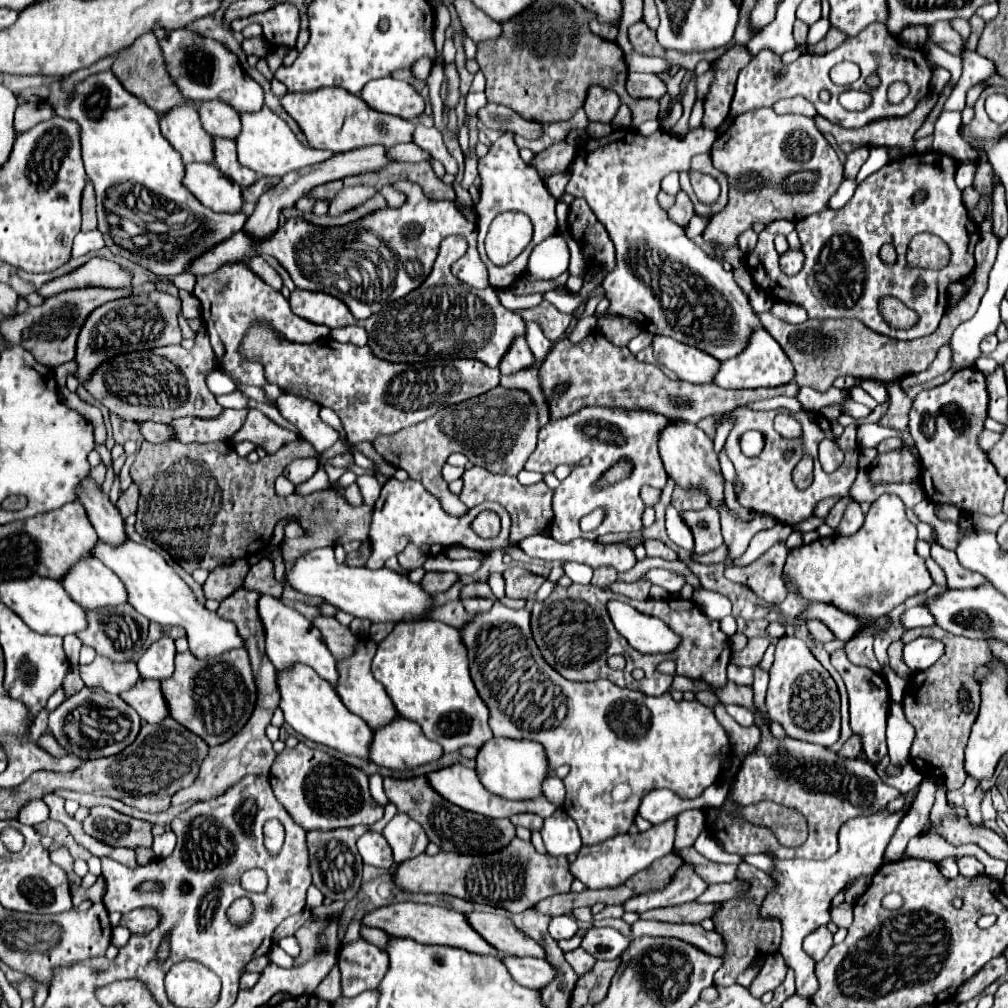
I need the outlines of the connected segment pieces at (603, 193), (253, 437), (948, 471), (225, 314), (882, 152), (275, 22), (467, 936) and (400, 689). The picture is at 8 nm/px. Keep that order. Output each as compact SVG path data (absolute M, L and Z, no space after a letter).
M697 128L697 130L693 130L693 132L689 132L689 134L685 134L685 136L675 136L675 134L667 134L667 132L655 132L653 136L647 136L647 138L635 134L633 130L617 130L617 132L613 132L611 136L607 136L607 138L603 138L603 140L589 140L585 146L581 146L581 148L577 150L577 156L575 156L575 160L573 160L571 168L569 168L571 180L569 180L569 184L567 184L567 192L573 194L575 198L585 198L585 200L587 200L587 204L591 206L591 210L595 212L595 216L603 222L603 226L607 228L607 232L609 232L609 236L611 236L611 240L613 240L613 244L615 244L615 250L617 250L617 264L615 264L615 270L613 270L609 276L605 276L605 280L603 280L603 284L601 284L601 286L605 288L605 294L607 294L607 300L609 300L607 312L609 312L609 314L617 314L617 316L625 316L625 318L631 318L631 320L637 320L637 322L641 322L641 326L647 328L647 332L651 332L651 334L663 334L663 336L675 338L677 342L695 346L695 348L707 352L709 356L717 358L719 362L723 362L723 360L731 360L731 356L739 356L739 352L743 352L743 348L747 348L747 340L751 338L751 332L755 332L755 328L763 328L763 324L761 324L761 320L759 320L759 314L753 310L753 306L751 306L751 302L749 302L749 294L743 292L743 290L735 284L733 272L727 272L727 270L721 266L719 260L715 260L713 256L709 256L707 252L703 252L699 246L695 246L695 244L685 236L685 230L683 230L679 224L671 222L669 216L667 216L667 212L657 204L657 194L659 194L659 184L661 184L661 180L663 180L669 172L673 172L673 170L687 170L687 172L689 172L689 170L691 170L691 158L693 158L695 154L701 154L701 152L711 152L711 146L713 146L715 140L717 140L717 132L715 132L715 130L707 130L707 128Z
M249 410L247 422L233 436L233 442L241 442L241 440L251 440L255 446L261 446L267 454L275 454L281 446L289 444L291 440L297 440L297 434L277 426L263 412Z
M965 368L955 372L955 376L933 388L923 390L915 400L909 414L909 432L915 440L915 446L919 450L919 462L921 462L921 486L927 494L927 498L933 504L949 504L959 508L963 514L985 514L995 516L1003 510L1003 498L1007 492L1007 482L999 472L995 472L995 466L987 460L987 452L979 446L979 434L983 432L983 424L987 420L987 404L989 404L989 392L985 376L975 368Z
M235 262L235 264L225 264L213 274L207 276L197 276L197 284L193 294L201 300L201 316L205 320L205 328L211 338L211 346L215 352L217 366L225 370L239 386L267 386L269 382L265 380L261 364L247 364L241 360L237 348L239 340L243 336L243 328L249 328L249 324L257 318L271 320L275 328L287 328L289 338L305 338L305 330L309 330L309 324L295 316L289 308L289 300L281 296L281 292L275 292L271 286L267 286L259 276L255 276L247 264Z
M871 148L871 154L869 154L869 158L865 162L865 168L861 168L859 174L857 174L857 184L863 182L869 174L877 172L887 162L889 162L889 158L887 158L887 150L885 148Z
M277 4L261 14L253 14L247 20L235 20L231 22L231 28L235 32L241 32L247 24L261 24L263 38L271 46L287 46L295 48L295 38L299 32L299 12L291 4Z
M403 902L403 904L391 904L391 906L383 906L383 908L377 908L377 910L373 910L373 912L369 912L365 918L363 918L363 924L365 926L373 926L373 928L379 928L379 930L383 930L383 932L387 932L387 934L391 934L391 936L397 936L397 938L411 938L411 940L415 940L415 942L419 942L419 944L427 944L427 946L435 946L435 944L439 944L439 946L453 946L453 948L463 948L463 950L467 950L467 952L479 952L479 954L489 954L489 956L499 956L501 960L503 960L503 956L501 956L501 952L495 952L495 948L491 948L489 944L487 944L487 940L483 940L473 928L471 928L471 924L467 924L467 916L465 914L461 914L461 912L455 912L455 910L451 910L451 908L441 908L441 906L429 906L429 904L415 904L415 902Z
M439 620L397 624L397 628L379 642L371 672L375 672L375 680L385 686L399 714L417 722L423 734L441 744L445 752L455 752L463 746L481 748L493 738L487 724L489 708L483 704L469 676L467 646L457 628Z

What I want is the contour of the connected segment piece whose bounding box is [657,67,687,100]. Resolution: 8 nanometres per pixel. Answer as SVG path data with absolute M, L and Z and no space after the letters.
M682 67L674 76L670 76L669 74L663 72L657 73L657 76L666 84L667 91L671 94L672 100L679 96L679 92L681 91L680 83L686 72L687 71Z

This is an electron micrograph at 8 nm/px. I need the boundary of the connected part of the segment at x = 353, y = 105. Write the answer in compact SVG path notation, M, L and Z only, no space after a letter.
M321 88L315 92L301 92L301 94L287 92L281 98L281 106L299 124L311 148L349 152L371 144L381 144L385 148L391 148L401 142L413 142L413 132L415 132L413 122L403 120L399 116L381 114L369 108L359 96L349 94L343 88Z

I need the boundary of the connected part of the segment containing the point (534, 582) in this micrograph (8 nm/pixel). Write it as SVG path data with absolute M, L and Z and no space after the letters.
M519 566L507 568L503 572L503 578L507 584L507 596L509 598L523 598L523 600L533 598L535 592L539 590L539 586L545 582L543 576L533 574L525 568L519 568Z

